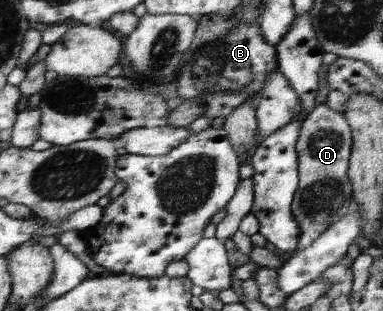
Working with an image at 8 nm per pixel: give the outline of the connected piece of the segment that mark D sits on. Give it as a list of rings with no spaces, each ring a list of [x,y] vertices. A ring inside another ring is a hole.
[[[321,102],[307,114],[302,123],[297,141],[298,150],[298,192],[295,194],[294,219],[302,231],[299,247],[288,253],[291,257],[310,247],[323,231],[333,223],[345,218],[353,200],[353,185],[349,177],[350,155],[353,153],[353,129],[343,112],[335,111],[329,104]]]

